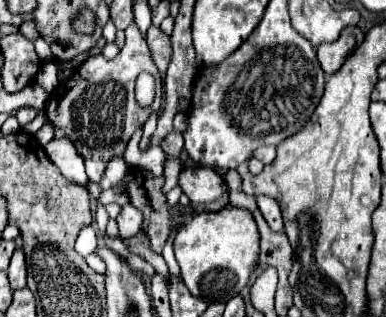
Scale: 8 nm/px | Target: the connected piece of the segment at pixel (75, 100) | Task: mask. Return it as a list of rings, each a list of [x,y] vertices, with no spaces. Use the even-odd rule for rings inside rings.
[[[132,21],[128,25],[126,45],[120,49],[116,59],[106,61],[102,55],[88,57],[66,81],[62,81],[50,93],[50,99],[44,111],[48,115],[48,121],[54,127],[56,139],[68,137],[76,141],[76,149],[88,165],[92,157],[92,167],[88,177],[92,183],[100,183],[108,161],[124,155],[128,139],[132,137],[134,131],[138,131],[146,123],[146,119],[150,117],[150,111],[156,111],[156,113],[160,111],[162,97],[164,97],[162,75],[150,57],[144,35]],[[142,71],[148,71],[156,77],[156,101],[152,109],[140,109],[134,101],[134,81]]]

